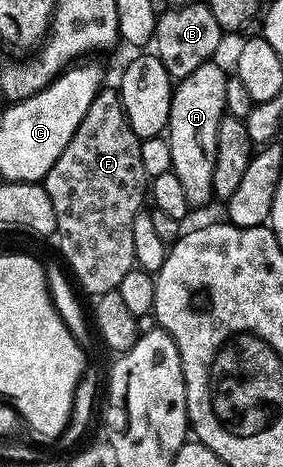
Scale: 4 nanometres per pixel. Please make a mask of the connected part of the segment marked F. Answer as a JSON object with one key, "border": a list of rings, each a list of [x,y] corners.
{"border":[[[103,90],[96,94],[96,98],[92,98],[92,106],[88,106],[84,122],[76,126],[72,142],[64,146],[64,154],[56,158],[44,181],[48,198],[52,198],[52,210],[56,210],[56,241],[81,286],[91,296],[115,291],[122,278],[135,267],[132,222],[136,214],[143,211],[142,199],[145,201],[148,196],[148,177],[144,162],[140,162],[141,145],[142,141],[132,126],[128,126],[128,118],[117,91]]]}

